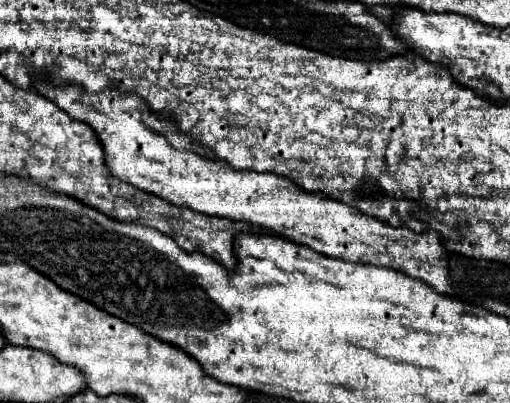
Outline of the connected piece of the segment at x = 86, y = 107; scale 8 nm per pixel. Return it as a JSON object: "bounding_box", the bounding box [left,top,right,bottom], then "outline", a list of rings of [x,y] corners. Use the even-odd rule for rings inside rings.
{"bounding_box":[36,79,452,295],"outline":[[[44,79],[38,81],[36,89],[52,99],[60,109],[64,109],[72,119],[78,119],[82,123],[88,123],[98,139],[104,143],[104,153],[108,159],[108,167],[112,167],[112,175],[116,175],[122,181],[132,183],[134,187],[140,187],[148,193],[160,195],[162,199],[170,201],[172,205],[188,207],[192,211],[204,213],[204,215],[216,215],[230,221],[244,221],[254,227],[262,227],[268,231],[274,231],[278,235],[284,235],[300,245],[312,247],[318,253],[324,253],[328,257],[338,257],[344,261],[353,263],[366,263],[376,266],[394,267],[400,269],[430,287],[434,287],[440,293],[452,295],[452,283],[448,279],[448,253],[442,245],[442,239],[434,231],[414,233],[412,229],[394,229],[386,225],[380,219],[372,219],[354,207],[344,207],[344,203],[336,203],[334,199],[324,199],[320,193],[300,191],[300,187],[288,183],[288,179],[280,179],[280,175],[264,175],[256,171],[234,171],[226,163],[220,163],[208,149],[196,145],[188,135],[182,135],[174,123],[154,115],[140,97],[136,95],[120,95],[120,93],[84,93],[82,89],[76,89],[76,85],[68,87],[48,87]]]}

